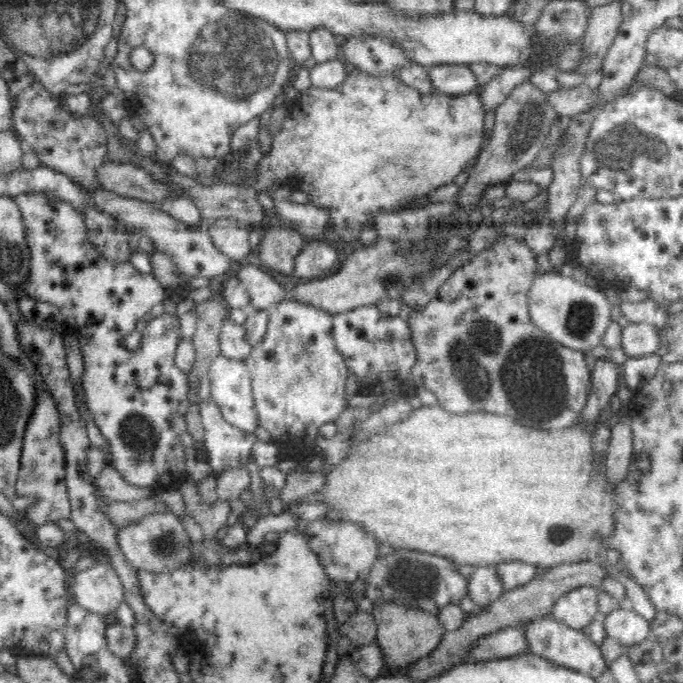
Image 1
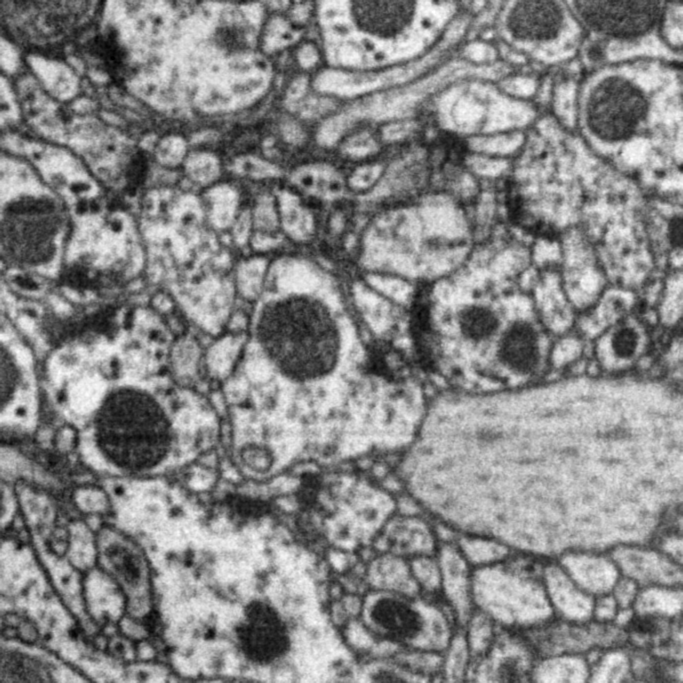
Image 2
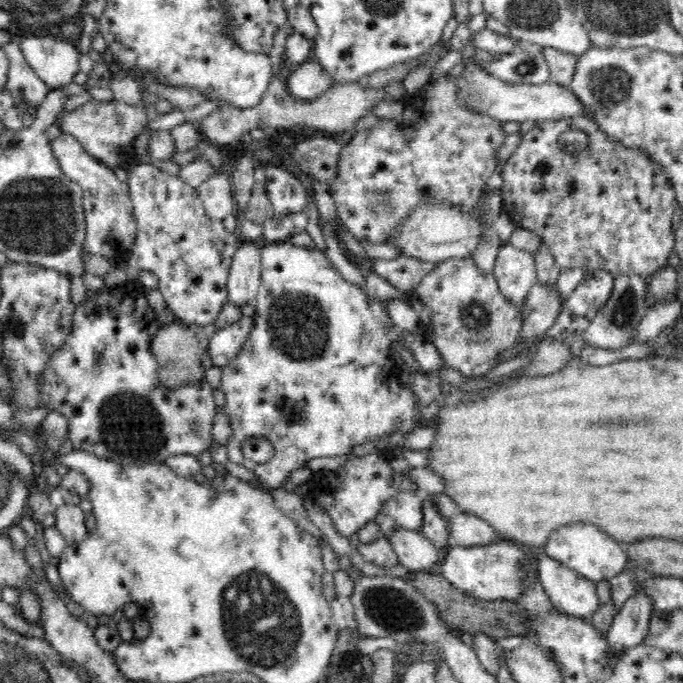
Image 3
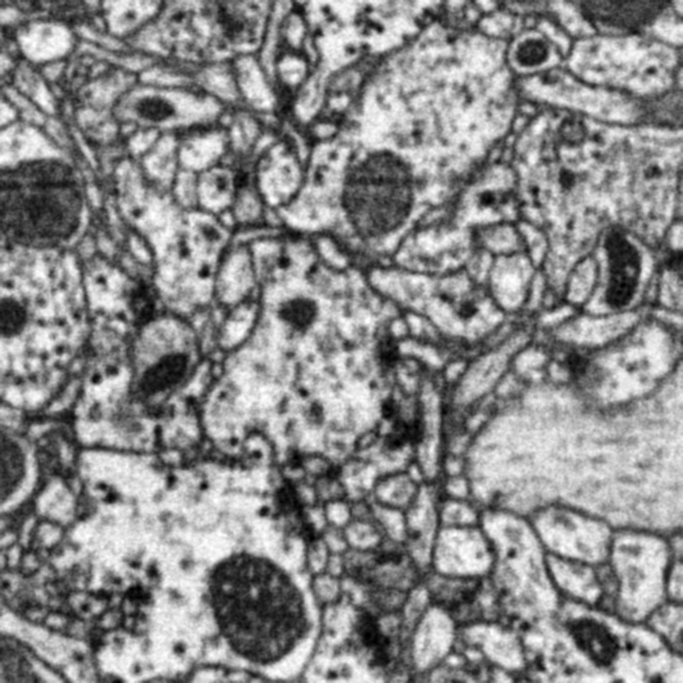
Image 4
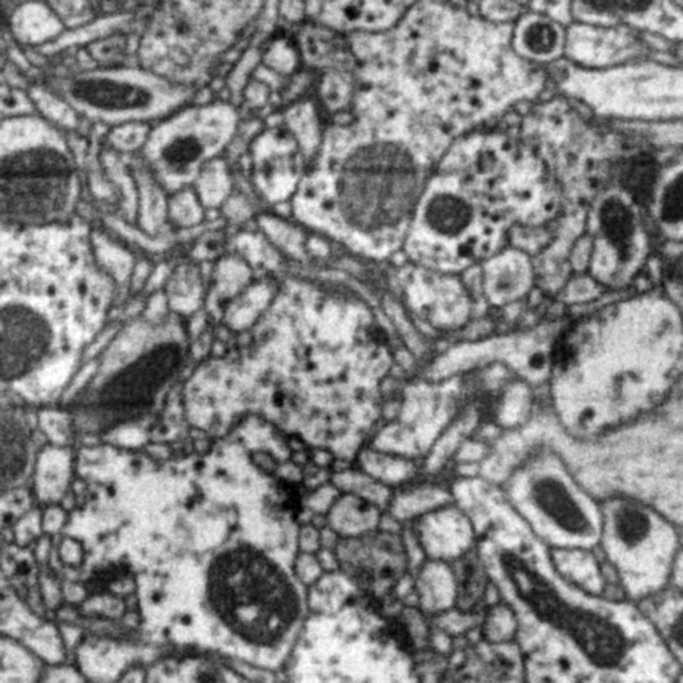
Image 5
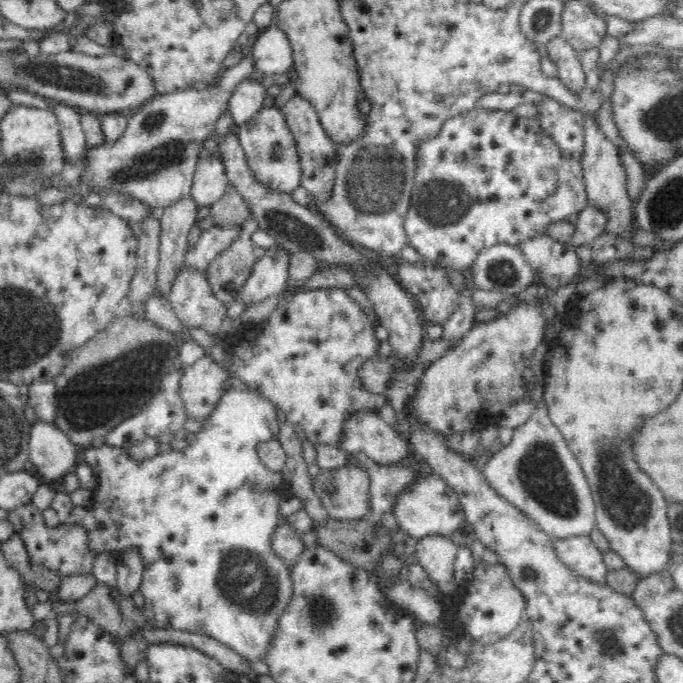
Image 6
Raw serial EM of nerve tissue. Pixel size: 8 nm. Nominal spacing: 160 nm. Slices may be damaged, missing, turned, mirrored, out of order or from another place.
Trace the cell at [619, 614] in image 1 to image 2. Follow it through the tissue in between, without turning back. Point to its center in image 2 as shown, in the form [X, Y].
[672, 602]

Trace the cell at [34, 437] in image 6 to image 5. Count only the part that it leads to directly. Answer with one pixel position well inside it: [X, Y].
[55, 467]

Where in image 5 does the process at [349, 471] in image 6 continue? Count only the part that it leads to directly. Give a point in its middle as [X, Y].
[351, 516]

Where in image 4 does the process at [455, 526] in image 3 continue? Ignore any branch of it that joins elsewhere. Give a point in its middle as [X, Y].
[453, 513]

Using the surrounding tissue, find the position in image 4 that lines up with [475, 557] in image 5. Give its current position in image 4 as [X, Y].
[475, 557]

